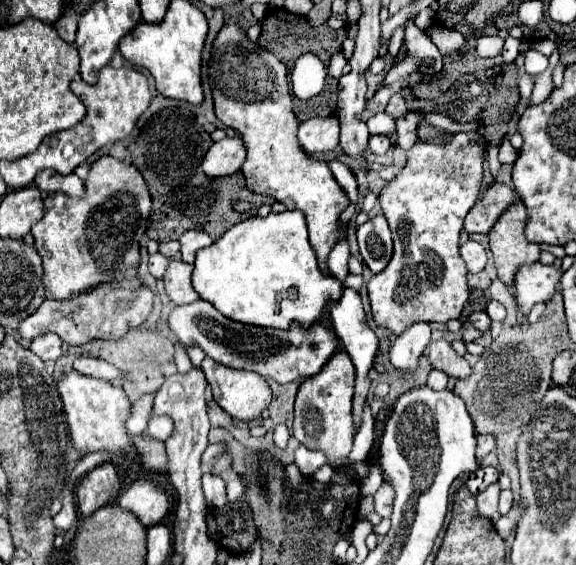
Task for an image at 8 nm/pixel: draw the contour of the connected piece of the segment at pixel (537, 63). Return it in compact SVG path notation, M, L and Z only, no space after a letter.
M526 51L526 73L528 75L540 75L548 69L548 57L538 51Z

